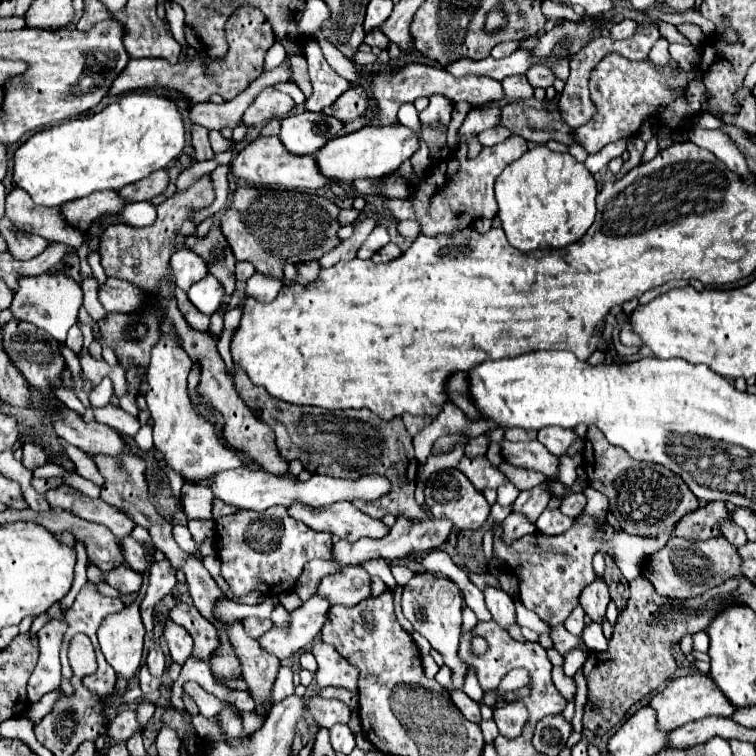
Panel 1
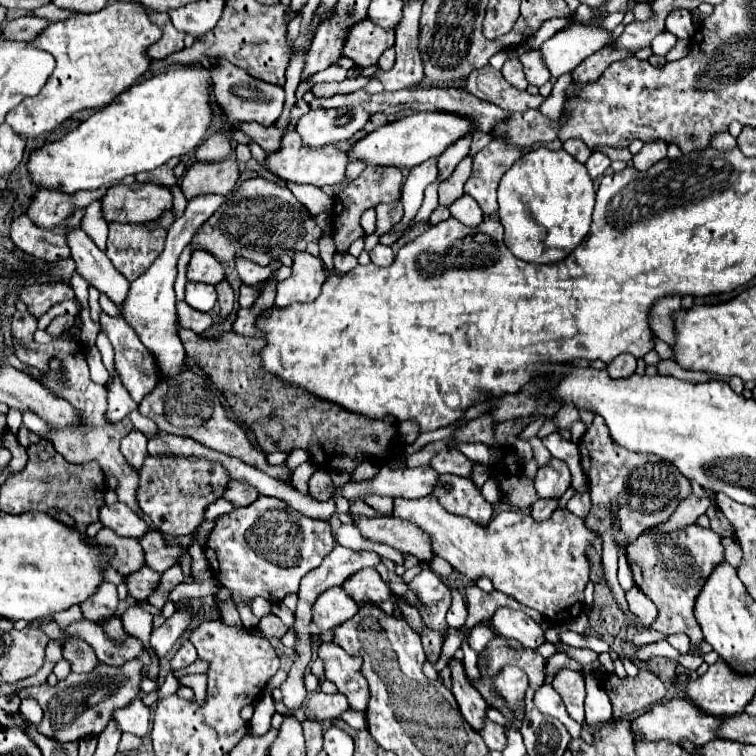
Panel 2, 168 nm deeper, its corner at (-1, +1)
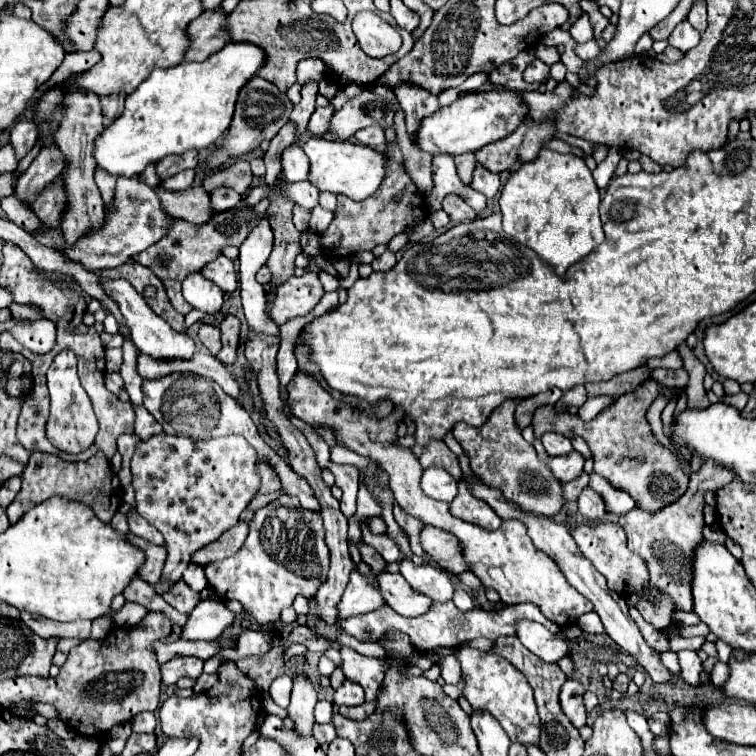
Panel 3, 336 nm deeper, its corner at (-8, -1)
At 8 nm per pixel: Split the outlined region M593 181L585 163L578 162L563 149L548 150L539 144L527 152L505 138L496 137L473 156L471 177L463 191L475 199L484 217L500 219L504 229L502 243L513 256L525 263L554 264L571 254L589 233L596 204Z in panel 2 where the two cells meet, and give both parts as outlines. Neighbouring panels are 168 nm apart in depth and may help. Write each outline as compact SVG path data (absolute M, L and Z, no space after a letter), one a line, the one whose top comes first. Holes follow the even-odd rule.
M496 137L489 145L485 146L480 152L473 156L473 164L471 177L467 180L463 191L464 195L471 196L483 211L484 217L497 218L498 215L498 201L497 201L497 187L500 180L509 169L510 166L523 156L525 149L513 145L505 138Z
M541 144L539 146L535 146L531 150L524 151L523 156L516 160L512 166L509 167L506 172L504 172L500 183L497 187L497 201L498 201L498 215L497 218L500 219L501 225L503 225L504 229L504 239L502 239L503 245L507 247L510 252L512 252L513 256L516 258L523 260L525 263L533 263L533 264L554 264L560 262L560 260L564 260L566 256L571 254L571 251L574 250L579 243L587 237L589 233L589 229L592 223L592 215L594 212L594 206L596 204L596 189L594 188L594 179L591 178L591 175L587 171L585 163L578 162L575 160L573 156L570 156L565 152L565 150L548 150L543 147Z

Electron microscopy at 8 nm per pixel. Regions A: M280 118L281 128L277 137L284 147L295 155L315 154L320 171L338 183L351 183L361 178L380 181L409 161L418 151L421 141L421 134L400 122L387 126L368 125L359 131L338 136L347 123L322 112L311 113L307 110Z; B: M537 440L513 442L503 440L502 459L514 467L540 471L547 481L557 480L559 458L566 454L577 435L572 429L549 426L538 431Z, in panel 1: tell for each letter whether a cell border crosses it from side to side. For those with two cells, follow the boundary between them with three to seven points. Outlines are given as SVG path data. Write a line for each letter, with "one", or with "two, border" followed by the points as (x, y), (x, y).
A: two, border (337, 136), (334, 136), (314, 153)
B: two, border (537, 440), (548, 449), (559, 457)

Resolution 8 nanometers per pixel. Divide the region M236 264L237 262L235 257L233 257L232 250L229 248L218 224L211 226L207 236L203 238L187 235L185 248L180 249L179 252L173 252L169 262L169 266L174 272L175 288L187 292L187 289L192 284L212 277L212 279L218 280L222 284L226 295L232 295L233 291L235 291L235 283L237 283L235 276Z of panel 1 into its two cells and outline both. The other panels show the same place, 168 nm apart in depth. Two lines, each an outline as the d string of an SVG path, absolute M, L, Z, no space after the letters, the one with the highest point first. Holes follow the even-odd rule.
M218 224L211 226L207 236L203 238L187 235L185 248L204 258L209 265L210 277L222 284L226 295L233 294L237 283L235 276L237 262Z
M187 248L173 252L169 266L174 272L175 288L182 289L184 292L187 292L192 284L210 277L208 263Z

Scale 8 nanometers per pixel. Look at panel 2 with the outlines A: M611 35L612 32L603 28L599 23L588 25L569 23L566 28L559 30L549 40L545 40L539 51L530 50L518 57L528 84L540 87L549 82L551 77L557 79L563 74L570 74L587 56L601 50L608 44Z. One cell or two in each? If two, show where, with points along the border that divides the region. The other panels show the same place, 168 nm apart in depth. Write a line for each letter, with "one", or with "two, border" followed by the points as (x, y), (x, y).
A: two, border (538, 51), (537, 54), (542, 64), (552, 76)

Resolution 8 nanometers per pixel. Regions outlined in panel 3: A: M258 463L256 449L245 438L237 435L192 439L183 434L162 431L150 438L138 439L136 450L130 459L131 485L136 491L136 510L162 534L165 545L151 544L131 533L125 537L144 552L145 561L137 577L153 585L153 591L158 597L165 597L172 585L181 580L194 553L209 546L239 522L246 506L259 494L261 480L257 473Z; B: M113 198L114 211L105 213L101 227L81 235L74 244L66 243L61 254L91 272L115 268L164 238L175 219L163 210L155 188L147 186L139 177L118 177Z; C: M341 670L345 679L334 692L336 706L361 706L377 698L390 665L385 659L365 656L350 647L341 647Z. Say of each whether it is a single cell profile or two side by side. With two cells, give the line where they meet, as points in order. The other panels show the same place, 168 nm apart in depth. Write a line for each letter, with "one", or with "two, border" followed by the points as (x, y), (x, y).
A: two, border (165, 545), (166, 557), (161, 575), (158, 581), (152, 584)
B: one
C: two, border (345, 679), (352, 679), (362, 688), (365, 701)

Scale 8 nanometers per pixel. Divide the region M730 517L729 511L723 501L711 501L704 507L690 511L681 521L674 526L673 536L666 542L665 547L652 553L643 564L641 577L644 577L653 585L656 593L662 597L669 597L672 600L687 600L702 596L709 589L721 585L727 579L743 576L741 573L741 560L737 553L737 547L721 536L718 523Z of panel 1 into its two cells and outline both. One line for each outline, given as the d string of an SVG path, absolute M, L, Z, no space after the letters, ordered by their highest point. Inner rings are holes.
M711 501L704 507L690 511L674 526L674 537L688 540L706 541L721 536L718 523L730 517L723 501Z
M671 536L665 547L647 557L641 572L641 577L653 585L658 595L672 600L702 596L709 589L721 585L730 577L737 576L743 576L737 547L728 542L724 536L712 537L706 541Z

